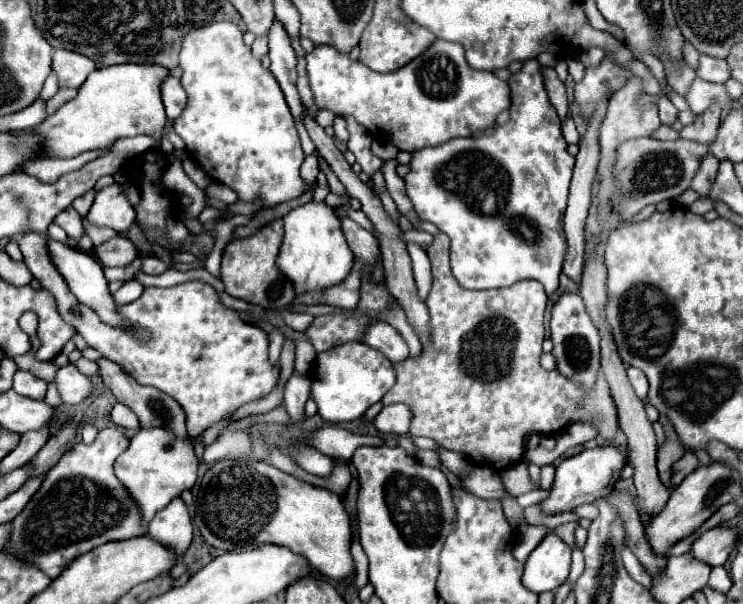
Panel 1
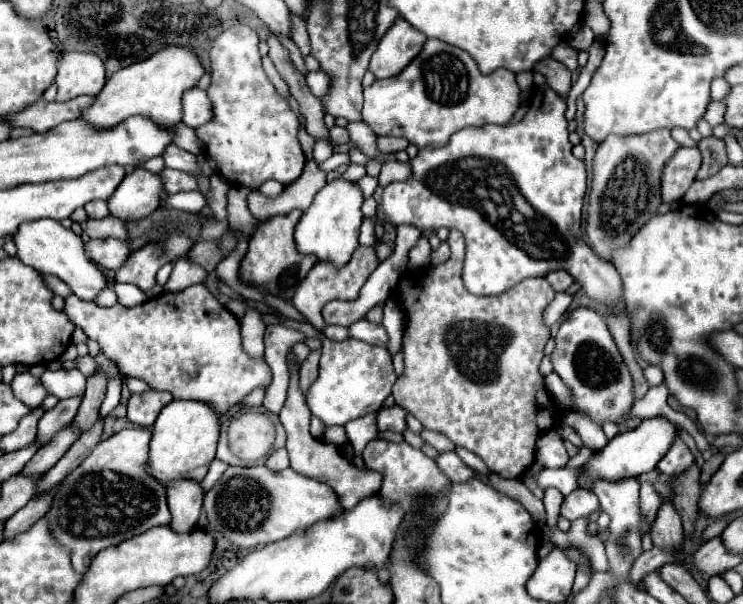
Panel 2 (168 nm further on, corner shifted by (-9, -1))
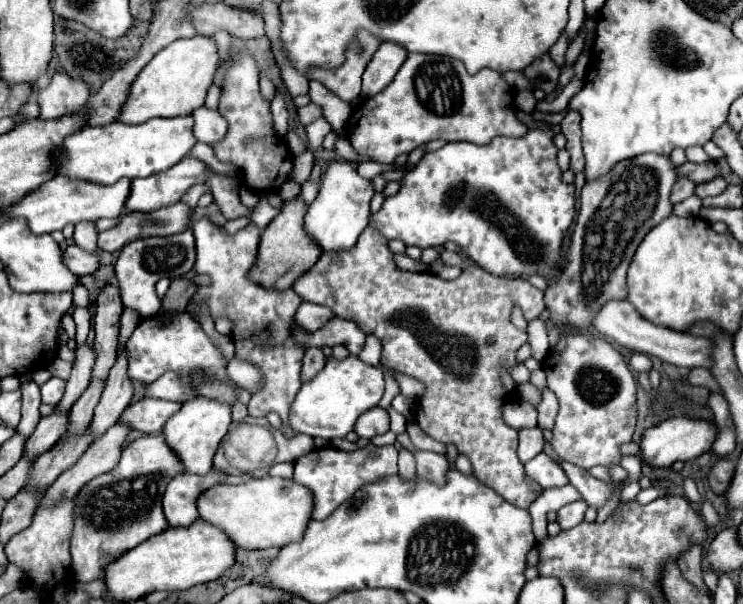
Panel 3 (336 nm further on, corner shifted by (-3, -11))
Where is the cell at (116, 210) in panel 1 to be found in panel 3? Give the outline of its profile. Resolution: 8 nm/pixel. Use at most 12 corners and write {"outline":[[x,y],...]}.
{"outline":[[184,157],[134,179],[124,213],[148,213],[180,201],[204,183],[206,165]]}

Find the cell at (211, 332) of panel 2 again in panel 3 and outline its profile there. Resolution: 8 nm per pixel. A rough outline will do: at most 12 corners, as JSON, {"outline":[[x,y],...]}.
{"outline":[[190,313],[138,323],[128,377],[204,373],[200,397],[226,405],[238,387],[220,347]]}

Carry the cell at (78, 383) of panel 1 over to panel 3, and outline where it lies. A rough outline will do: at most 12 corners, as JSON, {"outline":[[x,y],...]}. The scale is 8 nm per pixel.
{"outline":[[52,377],[42,391],[42,403],[52,407],[64,395],[66,381]]}

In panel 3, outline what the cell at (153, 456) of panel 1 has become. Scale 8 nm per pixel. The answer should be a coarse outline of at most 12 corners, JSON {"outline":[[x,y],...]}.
{"outline":[[194,397],[164,423],[182,473],[206,475],[230,405]]}

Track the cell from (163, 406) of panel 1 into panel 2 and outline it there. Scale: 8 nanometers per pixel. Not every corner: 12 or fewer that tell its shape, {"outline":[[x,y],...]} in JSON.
{"outline":[[90,355],[76,357],[76,369],[88,377],[98,369]]}

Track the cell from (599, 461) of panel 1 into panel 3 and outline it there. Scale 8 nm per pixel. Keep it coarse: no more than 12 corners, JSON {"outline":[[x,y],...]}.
{"outline":[[670,417],[644,431],[638,459],[654,469],[712,447],[716,425]]}

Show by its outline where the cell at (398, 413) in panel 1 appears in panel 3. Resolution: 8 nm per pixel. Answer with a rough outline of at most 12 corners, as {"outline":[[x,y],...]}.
{"outline":[[374,407],[362,413],[354,431],[372,439],[390,431],[388,411]]}

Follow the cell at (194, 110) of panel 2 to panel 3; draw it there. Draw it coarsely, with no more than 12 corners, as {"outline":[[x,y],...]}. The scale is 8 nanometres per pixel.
{"outline":[[208,107],[192,111],[194,137],[216,143],[228,129],[226,119]]}

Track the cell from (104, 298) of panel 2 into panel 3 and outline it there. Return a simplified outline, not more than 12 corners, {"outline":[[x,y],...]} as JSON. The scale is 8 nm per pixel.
{"outline":[[84,285],[72,291],[76,307],[90,309]]}

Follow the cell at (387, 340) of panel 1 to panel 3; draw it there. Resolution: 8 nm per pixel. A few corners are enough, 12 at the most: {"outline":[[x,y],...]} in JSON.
{"outline":[[328,321],[316,333],[296,329],[306,347],[344,345],[352,355],[364,349],[356,323]]}

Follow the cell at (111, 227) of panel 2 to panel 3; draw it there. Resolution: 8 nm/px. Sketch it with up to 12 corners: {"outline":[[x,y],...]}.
{"outline":[[174,203],[152,213],[122,215],[98,235],[114,253],[134,239],[182,233],[192,209]]}

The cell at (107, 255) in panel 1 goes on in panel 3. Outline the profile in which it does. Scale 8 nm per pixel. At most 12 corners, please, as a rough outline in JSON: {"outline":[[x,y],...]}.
{"outline":[[76,245],[64,251],[64,263],[78,277],[100,269],[98,253]]}

